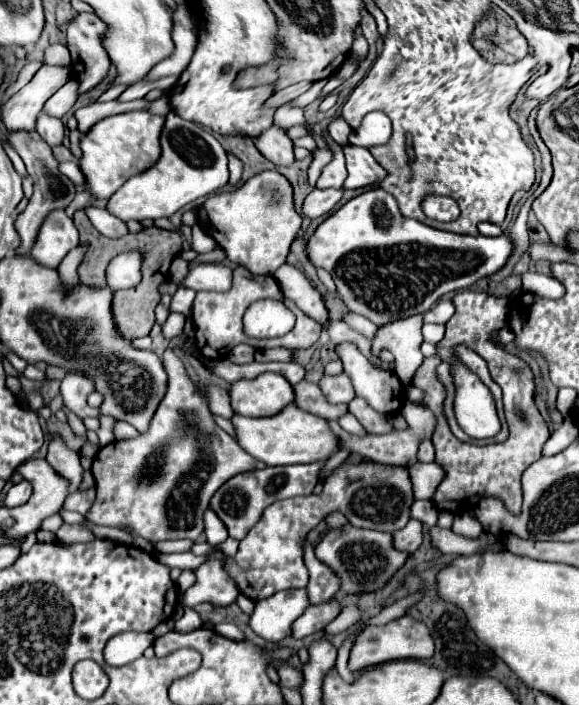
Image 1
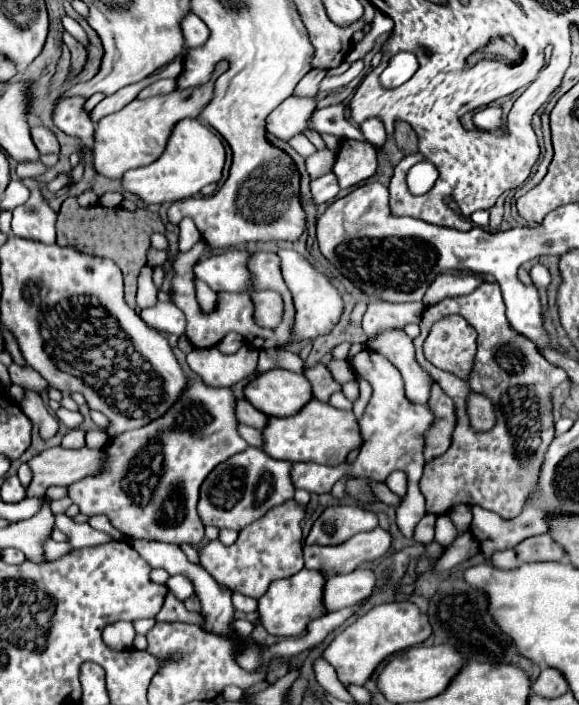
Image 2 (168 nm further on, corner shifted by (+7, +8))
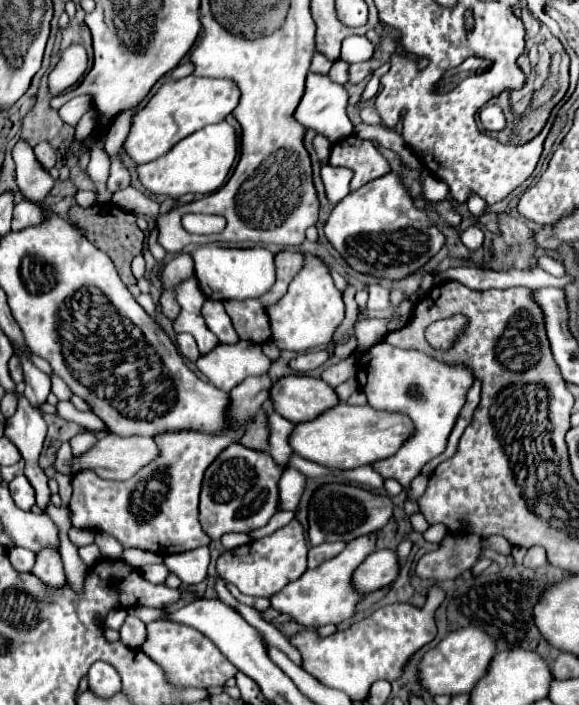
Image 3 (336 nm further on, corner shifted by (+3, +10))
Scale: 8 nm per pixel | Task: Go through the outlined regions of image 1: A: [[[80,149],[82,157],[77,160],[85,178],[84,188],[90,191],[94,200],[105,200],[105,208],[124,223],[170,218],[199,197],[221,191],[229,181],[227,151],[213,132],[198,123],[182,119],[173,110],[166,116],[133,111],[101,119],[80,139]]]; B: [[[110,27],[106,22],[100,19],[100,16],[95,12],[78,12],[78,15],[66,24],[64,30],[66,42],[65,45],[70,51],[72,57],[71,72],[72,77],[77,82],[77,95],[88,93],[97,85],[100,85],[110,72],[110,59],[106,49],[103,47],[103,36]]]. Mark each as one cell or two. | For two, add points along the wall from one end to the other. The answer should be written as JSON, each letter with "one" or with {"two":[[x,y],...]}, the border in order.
{"A":{"two":[[165,116],[158,136],[160,154],[157,160],[143,171],[130,176],[105,200]]},"B":"one"}

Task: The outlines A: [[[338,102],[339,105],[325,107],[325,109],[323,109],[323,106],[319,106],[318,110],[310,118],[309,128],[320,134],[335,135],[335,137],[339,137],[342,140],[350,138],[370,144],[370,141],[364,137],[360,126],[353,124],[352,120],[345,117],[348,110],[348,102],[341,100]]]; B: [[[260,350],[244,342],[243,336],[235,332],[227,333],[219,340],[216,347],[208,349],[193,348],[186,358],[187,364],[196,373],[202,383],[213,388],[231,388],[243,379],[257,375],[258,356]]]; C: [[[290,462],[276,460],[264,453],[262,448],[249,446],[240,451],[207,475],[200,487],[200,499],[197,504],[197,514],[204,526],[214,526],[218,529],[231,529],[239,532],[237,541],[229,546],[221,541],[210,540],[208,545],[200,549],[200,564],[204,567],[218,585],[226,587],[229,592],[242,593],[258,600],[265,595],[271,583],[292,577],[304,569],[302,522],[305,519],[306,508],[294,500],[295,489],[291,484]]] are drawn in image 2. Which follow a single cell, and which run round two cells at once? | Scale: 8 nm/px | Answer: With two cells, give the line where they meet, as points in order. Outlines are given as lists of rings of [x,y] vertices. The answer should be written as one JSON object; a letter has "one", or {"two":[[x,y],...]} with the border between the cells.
{"A":"one","B":{"two":[[245,343],[232,353],[221,352],[216,346]]},"C":{"two":[[293,499],[290,498],[277,506],[273,506],[262,517],[257,518],[239,532]]}}

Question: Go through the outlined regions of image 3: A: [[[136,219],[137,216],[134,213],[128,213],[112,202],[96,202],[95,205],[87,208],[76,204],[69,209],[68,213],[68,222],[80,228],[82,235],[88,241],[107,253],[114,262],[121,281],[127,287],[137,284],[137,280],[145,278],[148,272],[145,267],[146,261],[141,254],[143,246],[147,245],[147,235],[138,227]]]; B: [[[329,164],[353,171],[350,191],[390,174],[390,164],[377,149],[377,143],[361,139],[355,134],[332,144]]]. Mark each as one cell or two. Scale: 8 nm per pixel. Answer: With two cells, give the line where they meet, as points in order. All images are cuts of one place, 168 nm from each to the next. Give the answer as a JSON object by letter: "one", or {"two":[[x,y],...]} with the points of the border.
{"A":{"two":[[140,254],[130,264],[132,274],[137,279]]},"B":"one"}

